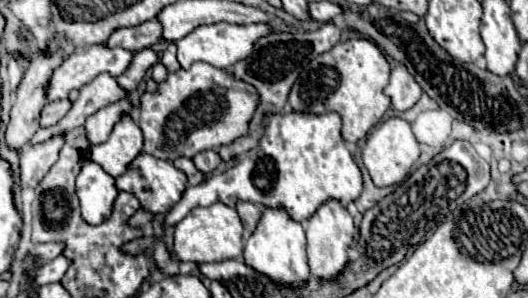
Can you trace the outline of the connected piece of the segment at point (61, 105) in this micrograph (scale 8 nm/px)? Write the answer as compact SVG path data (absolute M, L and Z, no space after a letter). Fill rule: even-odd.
M63 99L63 101L55 101L55 103L47 103L43 109L41 109L41 127L51 127L55 125L71 107L71 101L69 99Z

